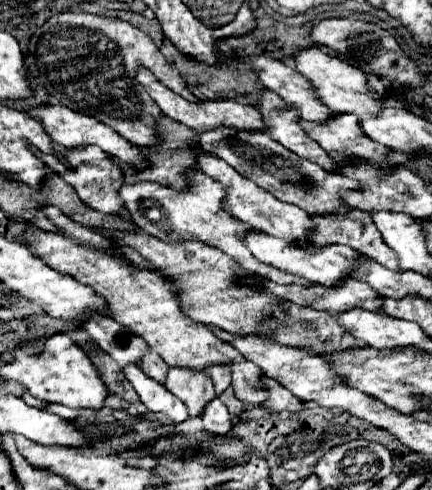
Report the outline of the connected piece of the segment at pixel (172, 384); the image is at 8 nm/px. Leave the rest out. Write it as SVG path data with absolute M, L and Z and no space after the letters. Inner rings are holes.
M169 367L165 387L187 405L191 417L199 415L203 407L215 397L213 381L205 369Z

